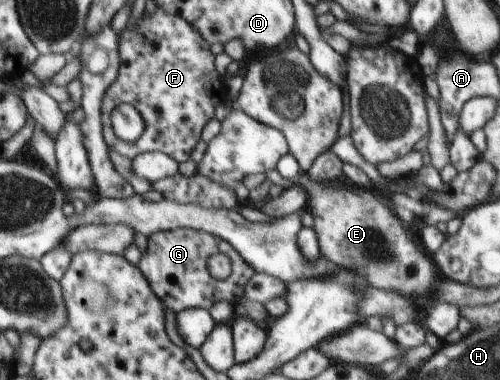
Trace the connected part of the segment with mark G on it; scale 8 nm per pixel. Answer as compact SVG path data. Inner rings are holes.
M192 228L164 230L149 236L148 250L142 253L137 266L148 280L152 291L175 314L188 308L209 310L216 302L221 301L235 306L245 298L246 284L256 274L231 243L207 231ZM216 252L225 253L231 259L231 275L225 280L214 279L207 268L208 258Z

